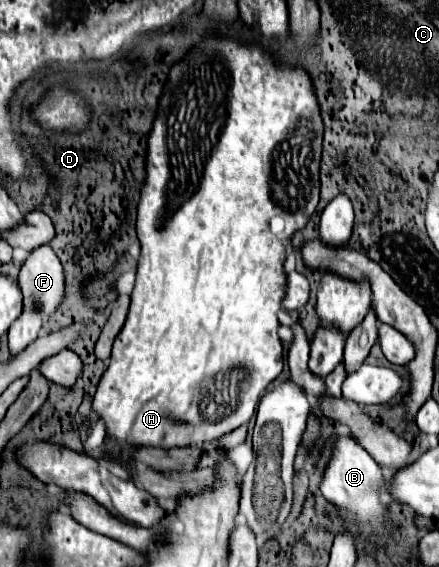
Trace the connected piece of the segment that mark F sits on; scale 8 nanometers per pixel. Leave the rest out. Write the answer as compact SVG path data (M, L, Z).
M48 244L30 252L20 268L18 282L24 294L24 308L34 306L48 320L64 296L64 270Z

